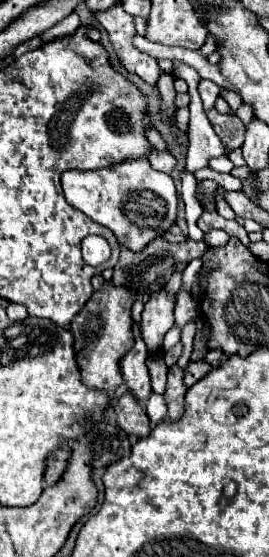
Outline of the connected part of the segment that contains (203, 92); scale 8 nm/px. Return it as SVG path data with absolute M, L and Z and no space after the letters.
M201 79L199 81L199 95L201 95L205 111L209 111L209 109L213 109L213 105L215 105L215 101L219 97L219 85L215 85L209 79Z

